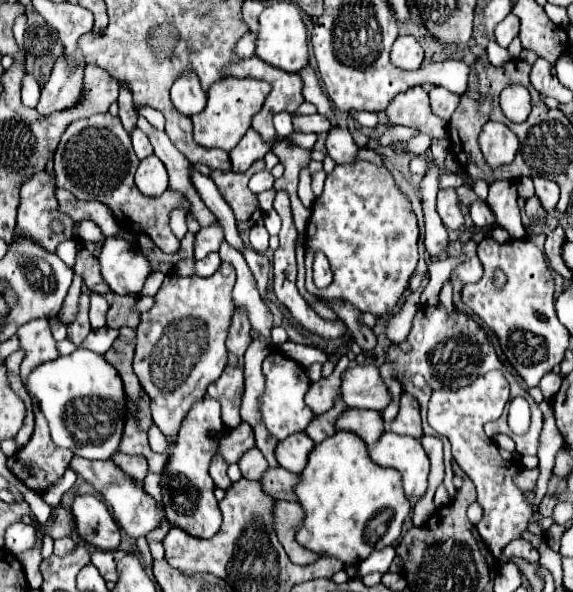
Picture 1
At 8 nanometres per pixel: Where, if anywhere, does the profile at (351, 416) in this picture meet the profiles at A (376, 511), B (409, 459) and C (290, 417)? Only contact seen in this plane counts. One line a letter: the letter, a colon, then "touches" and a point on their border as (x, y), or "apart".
A: touches (355, 434)
B: touches (377, 439)
C: apart

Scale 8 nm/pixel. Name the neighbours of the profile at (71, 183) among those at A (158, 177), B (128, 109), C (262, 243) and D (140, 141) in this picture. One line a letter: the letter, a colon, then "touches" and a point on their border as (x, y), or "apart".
A: touches (138, 187)
B: touches (122, 124)
C: apart
D: touches (133, 147)

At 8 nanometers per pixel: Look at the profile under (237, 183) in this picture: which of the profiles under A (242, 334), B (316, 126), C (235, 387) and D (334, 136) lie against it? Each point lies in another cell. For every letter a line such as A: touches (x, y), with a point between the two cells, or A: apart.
A: apart
B: apart
C: apart
D: apart

